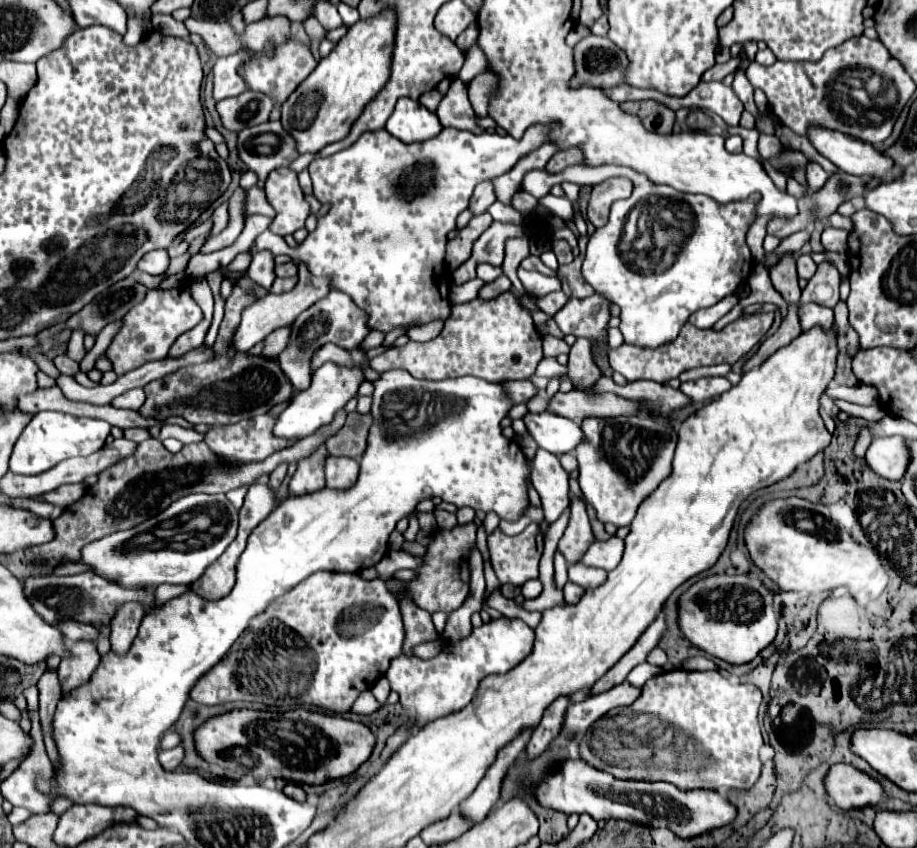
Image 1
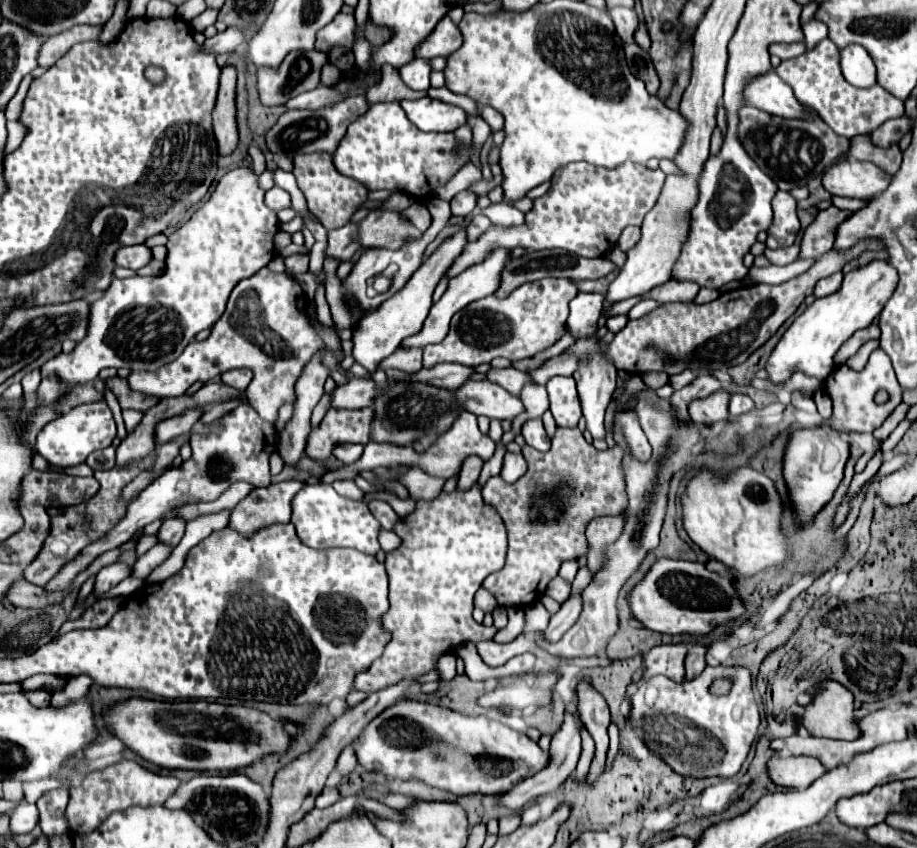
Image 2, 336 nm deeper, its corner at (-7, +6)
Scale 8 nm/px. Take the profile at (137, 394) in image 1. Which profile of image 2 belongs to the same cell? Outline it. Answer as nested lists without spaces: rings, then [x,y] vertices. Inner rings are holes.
[[[127,409],[127,411],[123,411],[123,421],[125,421],[125,429],[127,431],[133,431],[139,423],[141,423],[141,417],[143,417],[143,413],[139,413],[139,411],[133,411],[133,409]]]

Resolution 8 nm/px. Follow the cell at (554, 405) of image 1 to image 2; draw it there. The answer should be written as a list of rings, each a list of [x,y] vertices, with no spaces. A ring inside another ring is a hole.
[[[507,367],[507,369],[489,369],[485,373],[485,377],[501,387],[505,387],[509,393],[513,395],[519,395],[521,393],[521,387],[531,381],[523,371],[517,371],[513,367]]]

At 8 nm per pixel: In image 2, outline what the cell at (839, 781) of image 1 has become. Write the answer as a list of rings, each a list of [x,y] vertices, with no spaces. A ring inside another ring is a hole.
[[[773,755],[767,761],[767,775],[779,787],[805,789],[817,777],[825,773],[825,767],[815,757],[779,757]]]

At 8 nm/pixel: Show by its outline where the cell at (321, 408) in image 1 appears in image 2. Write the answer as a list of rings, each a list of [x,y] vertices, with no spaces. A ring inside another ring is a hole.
[[[463,229],[457,231],[455,235],[451,235],[447,241],[443,241],[431,253],[431,257],[421,265],[421,269],[417,269],[417,273],[413,273],[413,277],[407,281],[407,285],[399,293],[395,293],[381,307],[377,307],[369,315],[365,315],[361,321],[357,321],[357,325],[353,327],[353,331],[355,331],[355,335],[353,335],[353,345],[355,345],[353,357],[357,363],[361,363],[367,371],[375,371],[379,361],[389,357],[405,337],[411,337],[417,331],[421,331],[421,325],[423,325],[423,321],[429,313],[429,307],[431,307],[433,291],[435,291],[437,283],[441,281],[443,273],[455,261],[455,257],[463,251],[465,243],[467,243],[467,239],[465,239]]]

